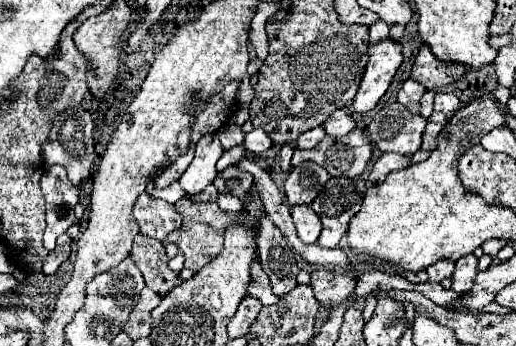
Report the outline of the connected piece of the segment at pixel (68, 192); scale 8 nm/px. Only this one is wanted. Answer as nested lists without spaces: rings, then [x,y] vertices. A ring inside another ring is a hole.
[[[62,165],[46,167],[40,185],[46,197],[44,247],[52,251],[56,247],[56,237],[66,233],[68,227],[76,221],[74,207],[80,199],[80,187],[70,183],[66,169]]]

